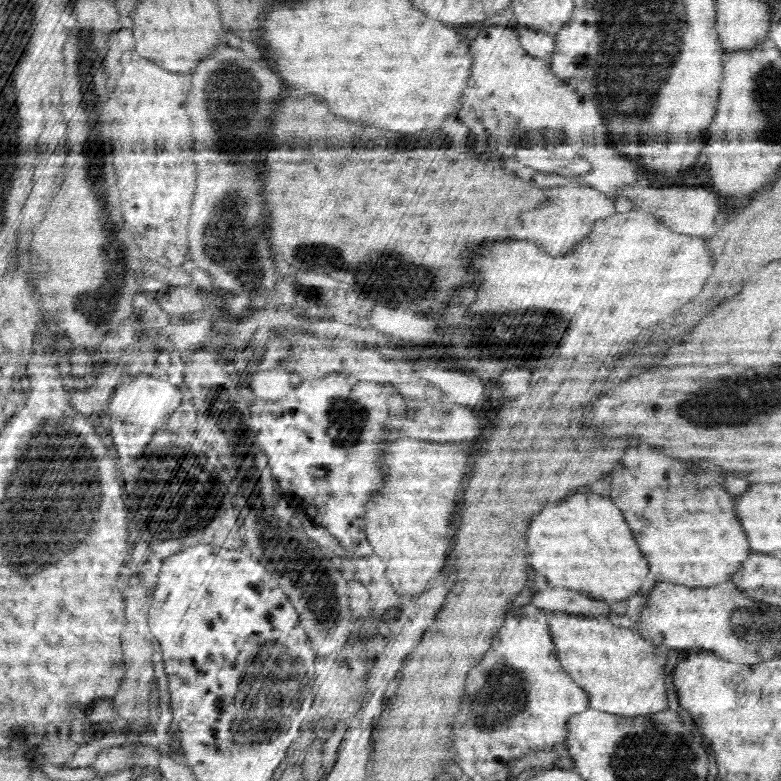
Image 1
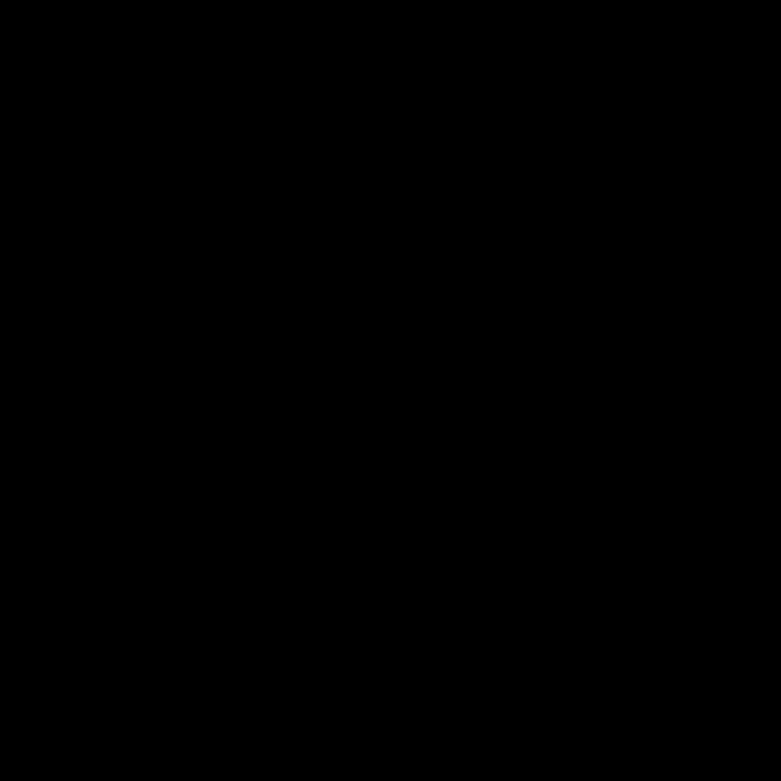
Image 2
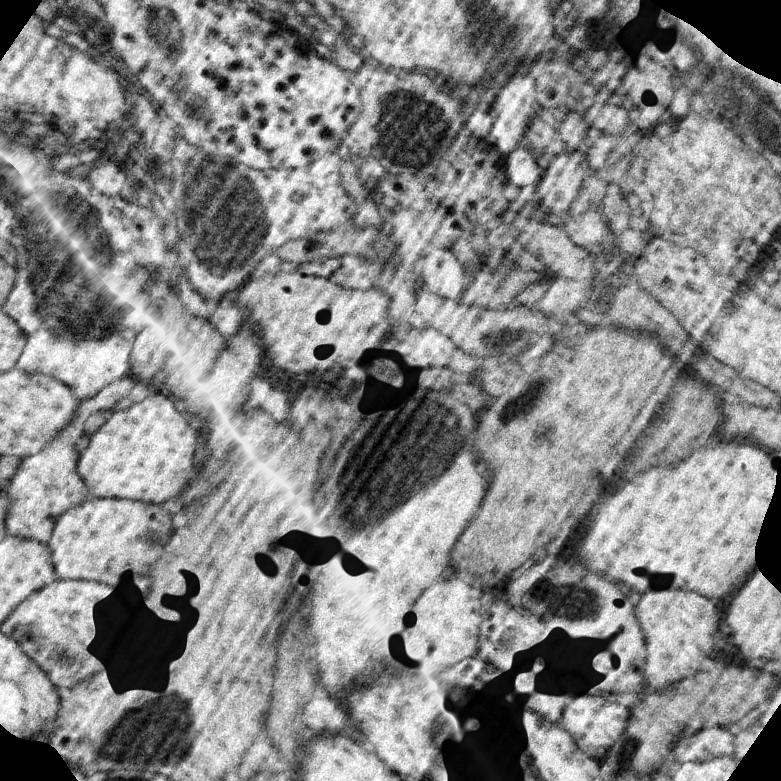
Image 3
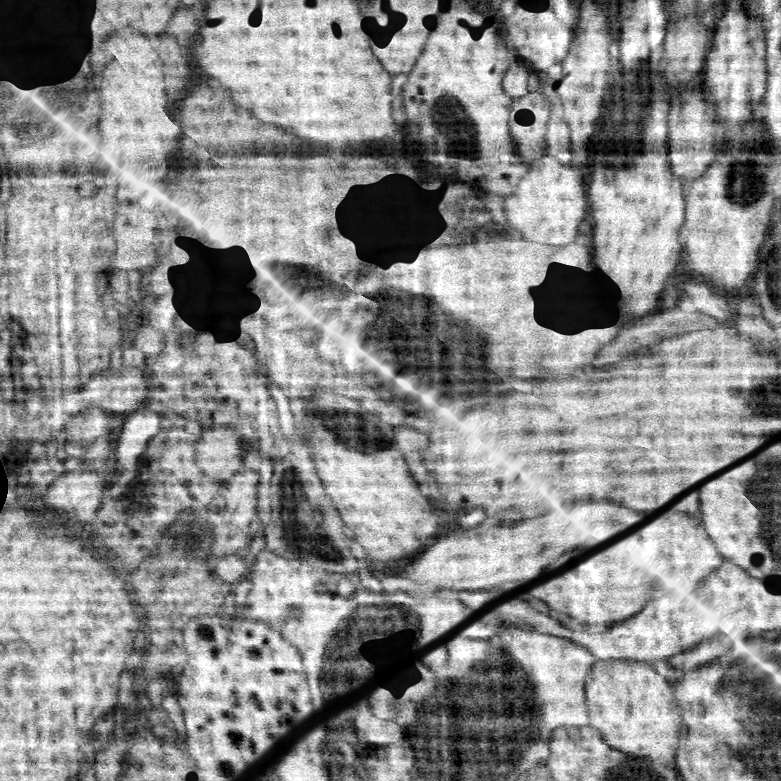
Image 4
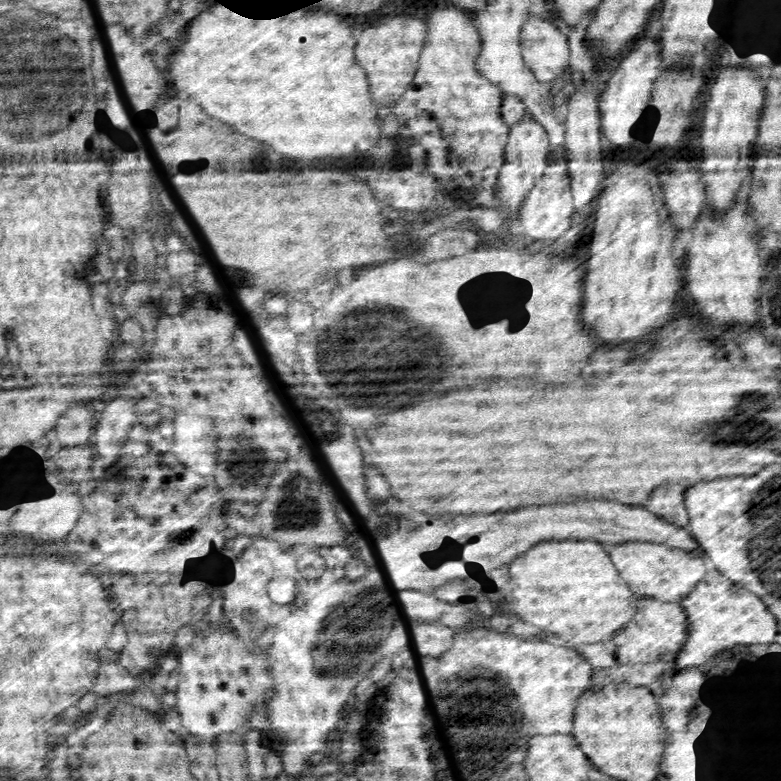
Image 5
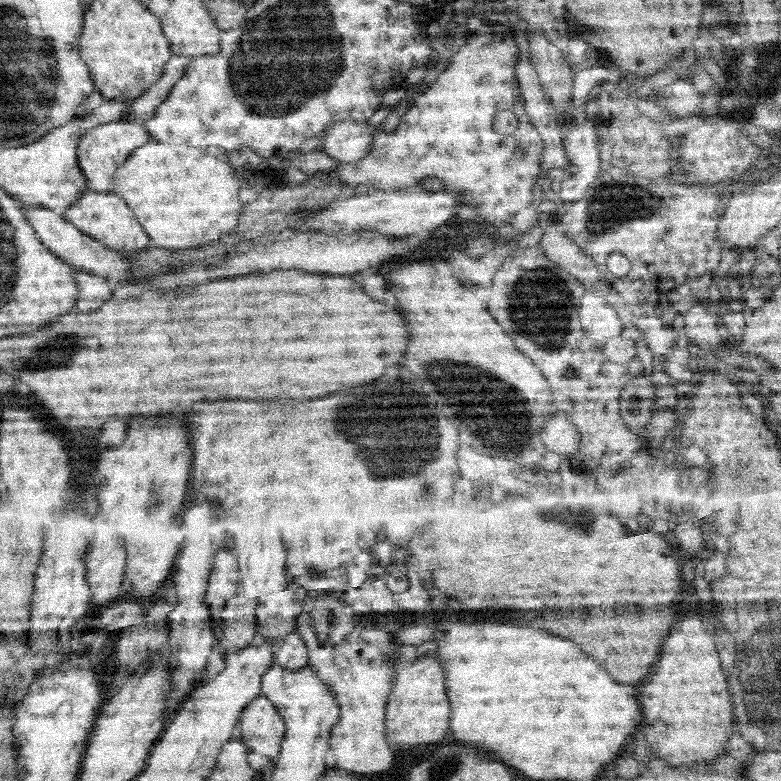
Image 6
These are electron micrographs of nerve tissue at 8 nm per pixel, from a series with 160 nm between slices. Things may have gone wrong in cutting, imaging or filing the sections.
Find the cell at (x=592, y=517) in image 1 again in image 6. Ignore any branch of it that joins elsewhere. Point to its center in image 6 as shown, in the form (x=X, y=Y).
(x=182, y=197)

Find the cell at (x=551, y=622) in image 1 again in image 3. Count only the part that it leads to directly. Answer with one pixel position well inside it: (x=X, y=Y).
(x=16, y=413)

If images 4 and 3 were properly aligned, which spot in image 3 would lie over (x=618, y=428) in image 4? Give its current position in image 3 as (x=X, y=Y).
(x=232, y=565)

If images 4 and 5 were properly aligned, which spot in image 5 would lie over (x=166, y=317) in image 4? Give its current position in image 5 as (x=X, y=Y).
(x=165, y=297)

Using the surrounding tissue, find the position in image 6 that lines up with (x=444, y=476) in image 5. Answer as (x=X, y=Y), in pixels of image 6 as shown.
(x=305, y=316)

